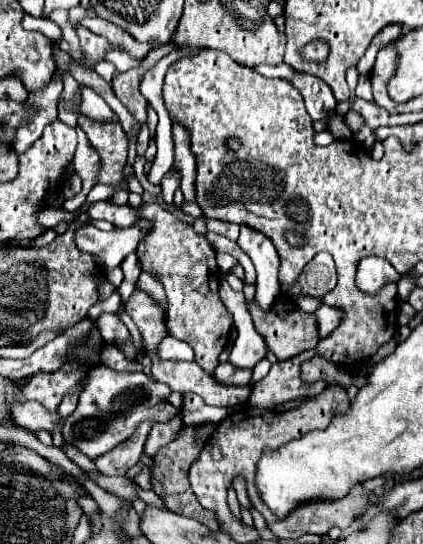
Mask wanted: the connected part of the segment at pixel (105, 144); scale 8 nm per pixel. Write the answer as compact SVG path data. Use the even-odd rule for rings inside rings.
M79 117L79 127L101 155L99 183L119 183L123 165L127 163L127 135L121 123L93 123Z

